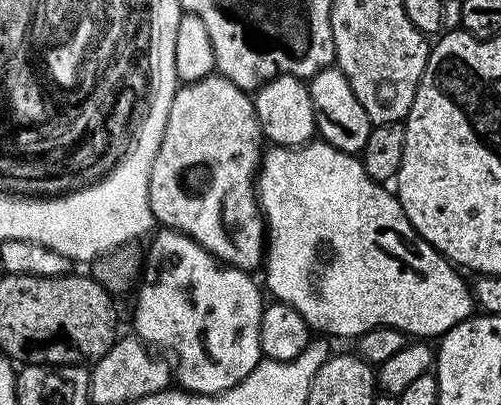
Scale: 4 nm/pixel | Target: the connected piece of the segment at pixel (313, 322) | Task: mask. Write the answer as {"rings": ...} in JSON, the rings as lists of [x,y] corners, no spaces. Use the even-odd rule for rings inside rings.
{"rings":[[[312,139],[305,145],[277,145],[268,148],[262,154],[259,172],[257,174],[257,196],[259,208],[263,210],[263,219],[266,225],[265,233],[265,260],[262,262],[262,272],[267,272],[266,292],[272,293],[274,300],[280,305],[292,305],[305,319],[307,326],[316,334],[333,337],[351,337],[358,339],[361,334],[370,329],[376,329],[382,325],[388,325],[399,329],[405,335],[415,339],[438,339],[444,333],[449,332],[457,323],[467,320],[476,312],[477,302],[473,296],[472,286],[466,281],[464,274],[456,266],[452,265],[446,257],[431,246],[429,242],[417,232],[409,223],[405,211],[401,207],[398,196],[387,190],[386,184],[374,181],[367,174],[362,160],[356,154],[346,153],[337,147],[333,147],[328,141]]]}

